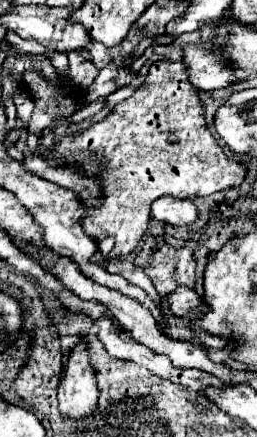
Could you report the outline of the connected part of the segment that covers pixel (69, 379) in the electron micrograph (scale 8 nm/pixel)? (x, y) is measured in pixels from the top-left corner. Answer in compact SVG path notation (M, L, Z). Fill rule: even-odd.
M81 335L69 355L67 367L61 373L59 409L67 417L81 419L95 413L97 397L99 389L97 389L95 369L89 361L85 335Z

